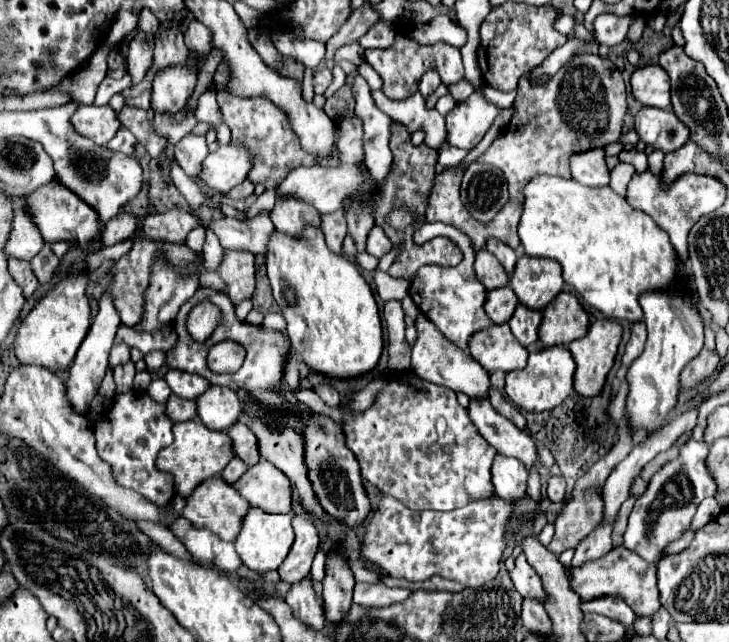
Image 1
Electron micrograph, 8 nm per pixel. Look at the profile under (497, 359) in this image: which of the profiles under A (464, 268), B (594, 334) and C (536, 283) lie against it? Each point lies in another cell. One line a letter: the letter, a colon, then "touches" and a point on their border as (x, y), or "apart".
A: touches (477, 331)
B: apart
C: apart

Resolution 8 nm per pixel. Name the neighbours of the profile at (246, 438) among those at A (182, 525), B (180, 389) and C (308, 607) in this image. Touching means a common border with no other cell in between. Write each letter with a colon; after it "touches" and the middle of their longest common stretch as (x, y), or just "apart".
A: apart
B: apart
C: apart

